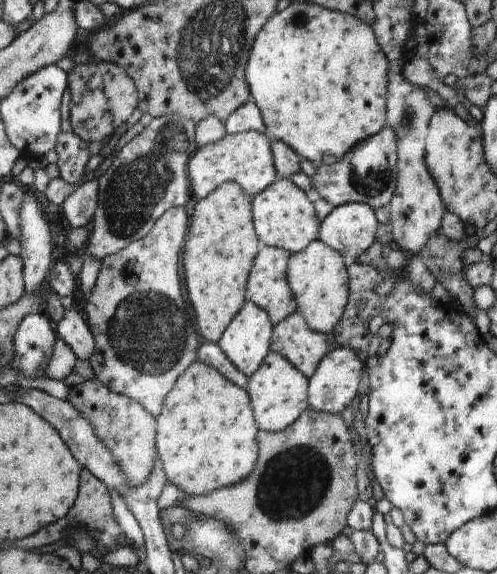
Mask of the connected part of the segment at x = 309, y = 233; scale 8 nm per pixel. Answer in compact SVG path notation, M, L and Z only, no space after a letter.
M278 177L272 186L265 188L252 200L252 214L256 234L268 246L282 248L291 253L300 253L318 238L318 216L310 192L300 190L289 178Z

